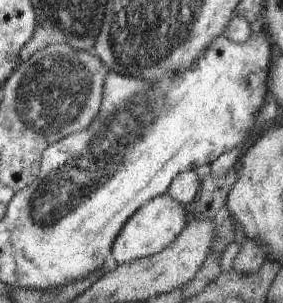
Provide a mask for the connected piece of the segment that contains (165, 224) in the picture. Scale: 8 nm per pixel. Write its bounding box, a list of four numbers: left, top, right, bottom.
[113,194,189,264]

